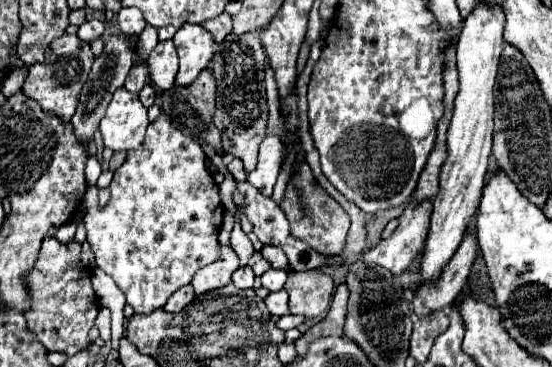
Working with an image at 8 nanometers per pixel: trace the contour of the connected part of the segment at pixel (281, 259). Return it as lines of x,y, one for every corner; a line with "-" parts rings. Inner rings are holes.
263,246
261,250
263,258
267,258
271,262
273,268
279,268
279,270
287,270
289,262
287,262
287,256
283,254
283,250
275,250
273,246

